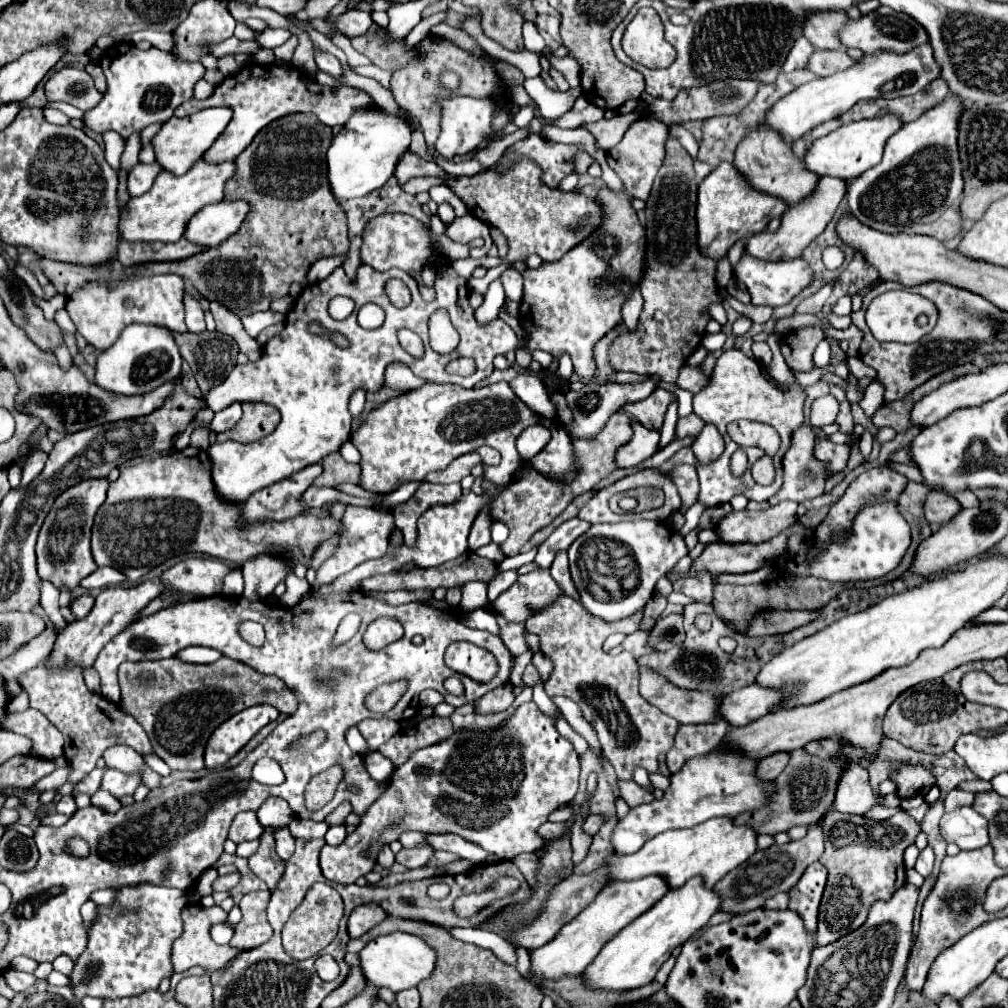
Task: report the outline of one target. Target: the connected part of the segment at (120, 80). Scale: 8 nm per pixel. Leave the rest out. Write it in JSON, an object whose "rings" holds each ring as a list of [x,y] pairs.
{"rings":[[[129,42],[105,50],[99,66],[107,78],[107,92],[103,94],[103,102],[97,104],[97,110],[85,114],[85,120],[89,120],[89,130],[93,132],[103,134],[113,130],[123,138],[129,138],[149,124],[167,122],[179,104],[193,98],[193,86],[205,74],[205,67],[199,62],[181,61],[171,52],[157,48],[139,50]]]}

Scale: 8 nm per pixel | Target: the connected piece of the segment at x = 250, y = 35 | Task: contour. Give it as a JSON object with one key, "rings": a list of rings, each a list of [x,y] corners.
{"rings":[[[237,22],[234,30],[234,36],[241,41],[253,40],[257,34],[260,32],[254,32],[244,22]]]}

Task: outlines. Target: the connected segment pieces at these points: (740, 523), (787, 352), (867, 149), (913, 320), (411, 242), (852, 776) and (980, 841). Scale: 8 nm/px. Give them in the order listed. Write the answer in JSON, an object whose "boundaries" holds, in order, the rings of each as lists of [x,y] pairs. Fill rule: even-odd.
{"boundaries":[[[[779,502],[759,512],[731,512],[719,524],[723,542],[765,542],[795,524],[797,502]]],[[[803,328],[793,330],[781,338],[781,352],[785,356],[785,362],[793,370],[811,372],[815,368],[813,364],[813,350],[823,340],[823,332],[819,328]]],[[[883,114],[877,118],[867,118],[867,120],[859,120],[859,122],[851,122],[847,126],[841,126],[837,130],[833,130],[831,134],[815,140],[809,150],[807,156],[803,158],[803,166],[819,176],[837,176],[837,178],[855,178],[859,174],[863,174],[865,170],[873,168],[881,156],[883,156],[883,148],[885,142],[903,128],[903,120],[897,114]]],[[[891,290],[877,296],[871,304],[869,304],[866,315],[866,323],[875,338],[879,338],[881,342],[885,340],[893,340],[893,342],[903,342],[903,344],[911,344],[921,340],[925,334],[929,334],[937,322],[937,308],[933,308],[933,304],[925,298],[921,298],[919,294],[911,294],[907,290]],[[885,310],[887,318],[885,318]],[[925,314],[927,316],[927,326],[919,326],[917,318]]],[[[381,214],[377,216],[377,220],[371,220],[365,226],[361,260],[363,264],[369,264],[371,268],[377,268],[377,270],[401,268],[405,272],[413,272],[413,270],[421,270],[429,262],[437,264],[441,256],[435,250],[423,222],[415,220],[409,214]]],[[[853,764],[853,768],[849,768],[845,776],[841,776],[841,786],[837,788],[837,796],[833,804],[835,810],[843,814],[863,816],[877,804],[879,804],[879,796],[875,796],[869,786],[867,768]]],[[[971,806],[945,812],[939,822],[939,832],[947,844],[959,844],[961,850],[977,850],[989,844],[987,820]]]]}

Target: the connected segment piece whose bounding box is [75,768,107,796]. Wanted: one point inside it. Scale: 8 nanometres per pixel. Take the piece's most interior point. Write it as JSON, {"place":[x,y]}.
{"place":[90,785]}

